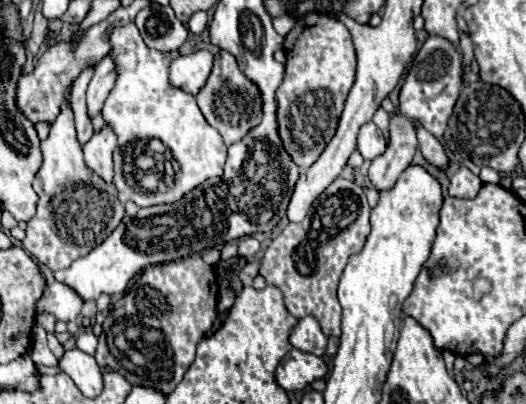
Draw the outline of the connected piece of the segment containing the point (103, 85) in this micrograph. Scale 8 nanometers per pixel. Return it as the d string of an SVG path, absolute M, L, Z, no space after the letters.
M104 56L96 66L94 66L94 76L88 84L86 92L86 102L88 102L88 116L94 118L104 104L104 98L110 94L112 86L116 82L116 66L110 56Z

